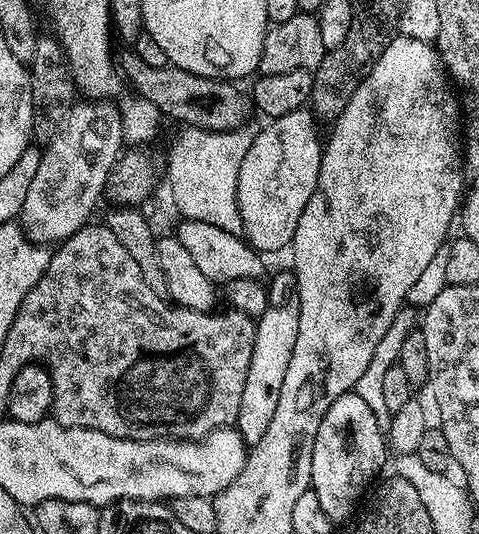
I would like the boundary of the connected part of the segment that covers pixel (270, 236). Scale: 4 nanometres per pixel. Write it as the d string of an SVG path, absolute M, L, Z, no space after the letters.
M307 107L294 110L290 114L282 114L275 118L269 119L268 124L261 132L257 131L252 138L250 150L246 150L246 158L242 158L242 166L238 170L238 214L242 214L242 233L245 240L256 249L257 253L265 254L264 252L280 252L291 245L294 238L294 230L298 230L298 218L302 218L302 210L306 210L306 202L310 202L310 194L314 194L314 186L318 182L318 170L322 162L322 154L324 153L324 145L322 143L322 132L316 129L318 124L317 117L313 116Z

